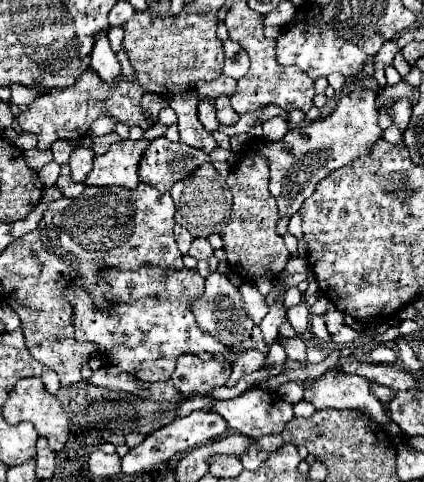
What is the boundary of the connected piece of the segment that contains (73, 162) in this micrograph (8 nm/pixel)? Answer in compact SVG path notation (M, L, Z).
M75 148L69 156L69 166L71 166L71 180L83 182L89 170L93 168L93 152L89 148Z

